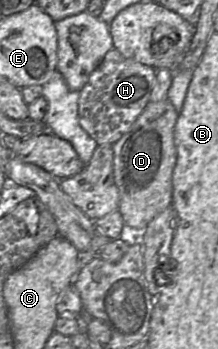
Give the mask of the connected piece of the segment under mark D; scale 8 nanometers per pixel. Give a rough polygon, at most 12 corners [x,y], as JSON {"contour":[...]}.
{"contour":[[149,101],[112,145],[119,211],[146,230],[172,205],[178,116]]}

